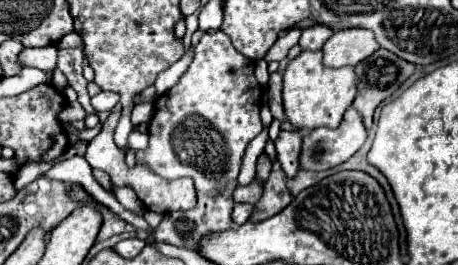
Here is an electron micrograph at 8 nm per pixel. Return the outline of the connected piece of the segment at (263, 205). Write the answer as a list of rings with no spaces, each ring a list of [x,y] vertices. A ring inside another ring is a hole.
[[[272,160],[272,172],[264,186],[264,194],[258,200],[254,214],[250,222],[260,222],[278,214],[278,210],[284,210],[292,202],[292,194],[286,188],[286,176],[280,168],[278,160]]]

